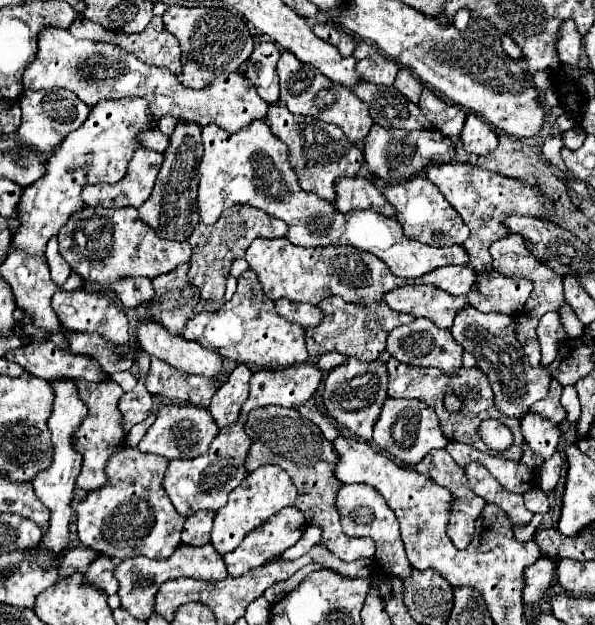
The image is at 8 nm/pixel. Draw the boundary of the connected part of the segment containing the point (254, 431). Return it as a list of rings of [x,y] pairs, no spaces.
[[[268,406],[250,412],[246,434],[256,440],[252,442],[252,450],[246,456],[246,470],[254,472],[258,466],[266,464],[276,464],[284,468],[298,488],[298,498],[294,506],[306,516],[306,524],[318,526],[322,530],[322,544],[330,548],[330,552],[336,552],[336,556],[346,562],[374,556],[374,542],[370,538],[348,538],[338,524],[336,494],[342,486],[342,482],[338,482],[338,478],[334,476],[338,452],[334,444],[322,436],[320,428],[314,422],[302,418],[294,408]]]

